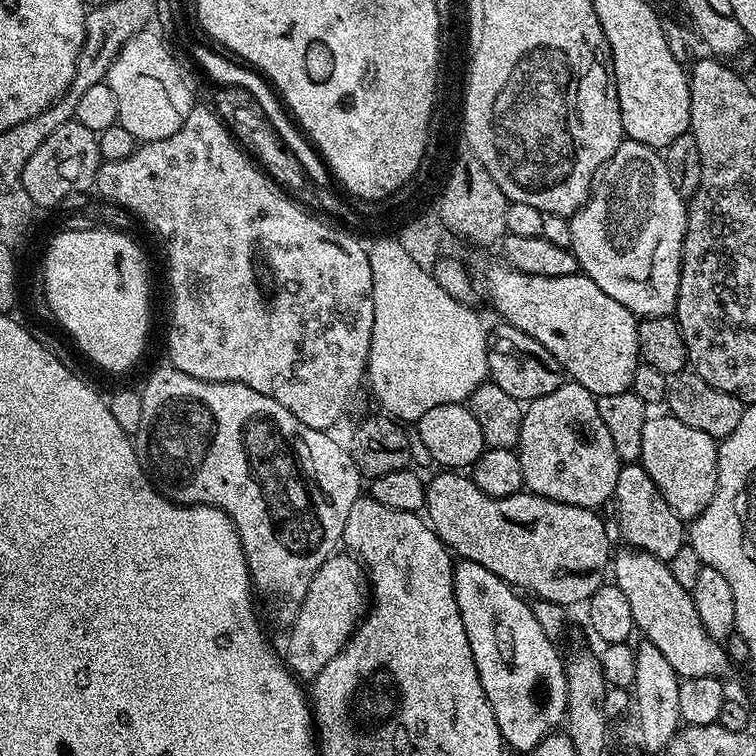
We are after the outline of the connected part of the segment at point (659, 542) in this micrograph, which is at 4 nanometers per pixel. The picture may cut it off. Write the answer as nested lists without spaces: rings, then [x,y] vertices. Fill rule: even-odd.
[[[628,462],[618,474],[618,482],[614,493],[616,504],[616,520],[620,523],[620,532],[629,549],[637,552],[648,552],[654,558],[670,561],[686,542],[686,524],[674,512],[670,502],[662,496],[662,490],[654,484],[654,478],[646,474],[643,464]]]

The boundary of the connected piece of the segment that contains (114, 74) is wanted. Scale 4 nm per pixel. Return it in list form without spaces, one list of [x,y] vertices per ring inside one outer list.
[[[152,30],[137,32],[134,38],[130,38],[130,42],[126,42],[126,46],[110,66],[106,83],[110,90],[114,90],[114,98],[118,98],[118,123],[130,130],[130,134],[138,142],[170,138],[170,134],[184,127],[186,118],[194,106],[192,88],[188,85],[183,70],[176,65],[171,50],[152,33]]]

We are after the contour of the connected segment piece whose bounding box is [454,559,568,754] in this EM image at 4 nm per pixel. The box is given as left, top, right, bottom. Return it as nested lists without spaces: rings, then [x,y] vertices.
[[[457,559],[454,564],[454,598],[462,614],[462,626],[466,626],[466,638],[470,638],[470,650],[478,666],[482,690],[486,690],[486,698],[494,710],[494,718],[504,743],[511,751],[513,748],[516,752],[531,754],[546,737],[565,723],[568,715],[565,657],[560,657],[560,652],[556,649],[557,641],[548,636],[546,630],[542,630],[538,618],[534,618],[532,604],[525,603],[525,597],[513,585],[498,578],[498,574],[490,574],[486,566]]]

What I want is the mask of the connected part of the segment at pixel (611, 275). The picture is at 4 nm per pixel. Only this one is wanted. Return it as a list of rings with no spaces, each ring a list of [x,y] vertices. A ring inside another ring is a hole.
[[[625,138],[604,165],[588,201],[570,218],[570,251],[580,263],[580,272],[589,276],[602,294],[610,294],[614,302],[622,302],[633,316],[672,316],[680,293],[687,229],[688,206],[685,197],[674,190],[674,182],[670,182],[663,155],[642,142]]]

